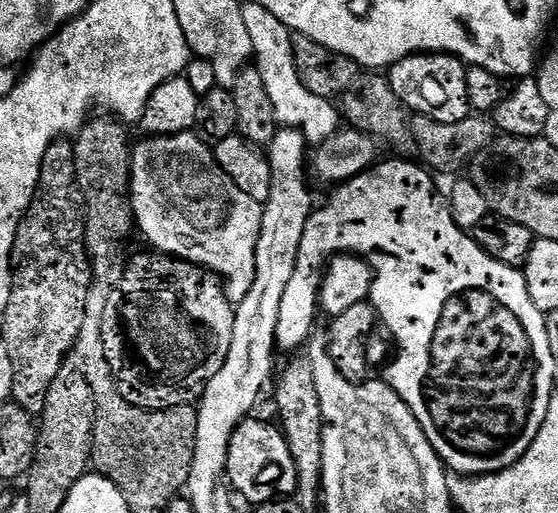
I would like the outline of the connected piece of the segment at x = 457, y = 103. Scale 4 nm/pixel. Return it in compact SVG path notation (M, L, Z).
M422 53L408 55L388 68L387 78L391 89L405 103L410 112L426 115L440 123L458 123L470 118L471 108L467 97L467 67L454 55Z

